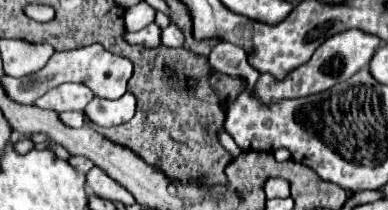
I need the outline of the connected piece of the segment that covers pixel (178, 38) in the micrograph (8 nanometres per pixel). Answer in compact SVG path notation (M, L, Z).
M170 23L162 31L162 43L168 47L184 47L184 33L174 23Z

